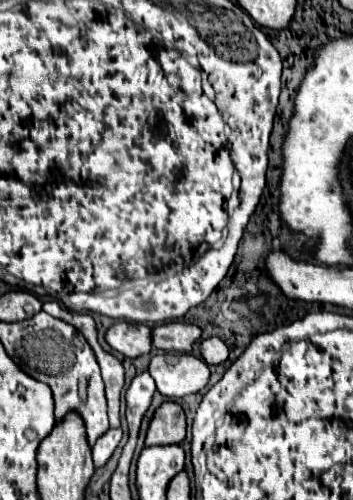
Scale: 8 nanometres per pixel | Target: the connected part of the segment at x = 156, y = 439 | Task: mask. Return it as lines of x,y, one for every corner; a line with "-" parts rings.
164,402
148,428
146,446
166,446
166,444
180,444
186,436
186,420
184,412
174,402

